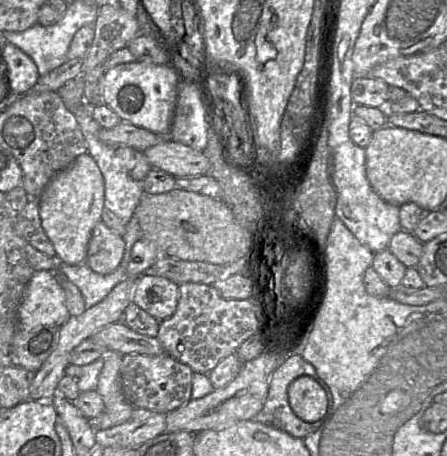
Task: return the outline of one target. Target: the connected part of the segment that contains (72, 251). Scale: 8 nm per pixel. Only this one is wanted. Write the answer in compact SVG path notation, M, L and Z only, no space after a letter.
M88 152L55 174L45 187L40 199L41 226L56 251L57 262L68 265L86 263L92 230L101 221L104 193L103 175Z

